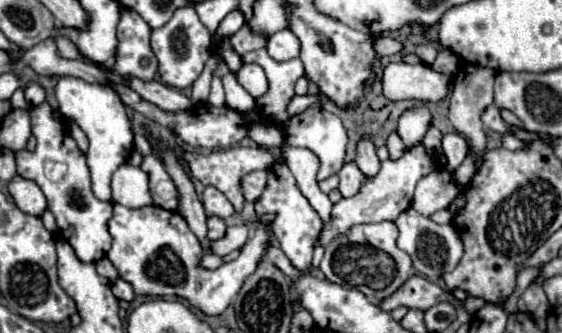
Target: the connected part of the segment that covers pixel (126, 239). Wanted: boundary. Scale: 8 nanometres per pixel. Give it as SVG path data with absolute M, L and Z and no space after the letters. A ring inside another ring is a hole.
M114 204L110 218L110 234L112 248L106 256L120 272L120 278L124 278L134 288L136 296L186 298L190 306L198 308L206 316L218 316L230 306L244 280L256 270L256 264L262 260L264 248L268 248L266 230L256 228L234 262L222 264L216 270L206 270L200 266L204 248L188 228L186 220L180 216L180 212L170 212L160 206L144 206L132 210ZM150 266L154 266L154 274L146 274Z

